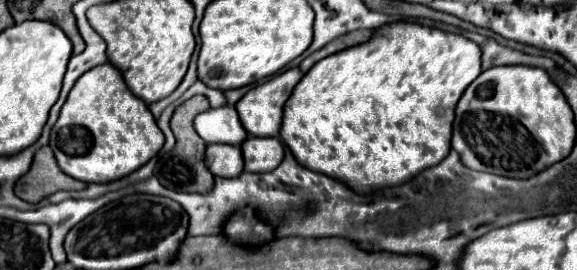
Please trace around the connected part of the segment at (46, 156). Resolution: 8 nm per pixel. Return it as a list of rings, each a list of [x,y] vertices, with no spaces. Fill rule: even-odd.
[[[42,147],[36,151],[30,171],[18,179],[16,183],[16,195],[28,203],[38,203],[44,197],[66,189],[66,191],[80,191],[86,185],[82,181],[76,181],[68,175],[60,175],[60,169],[56,165],[56,159],[52,157],[50,147]]]

